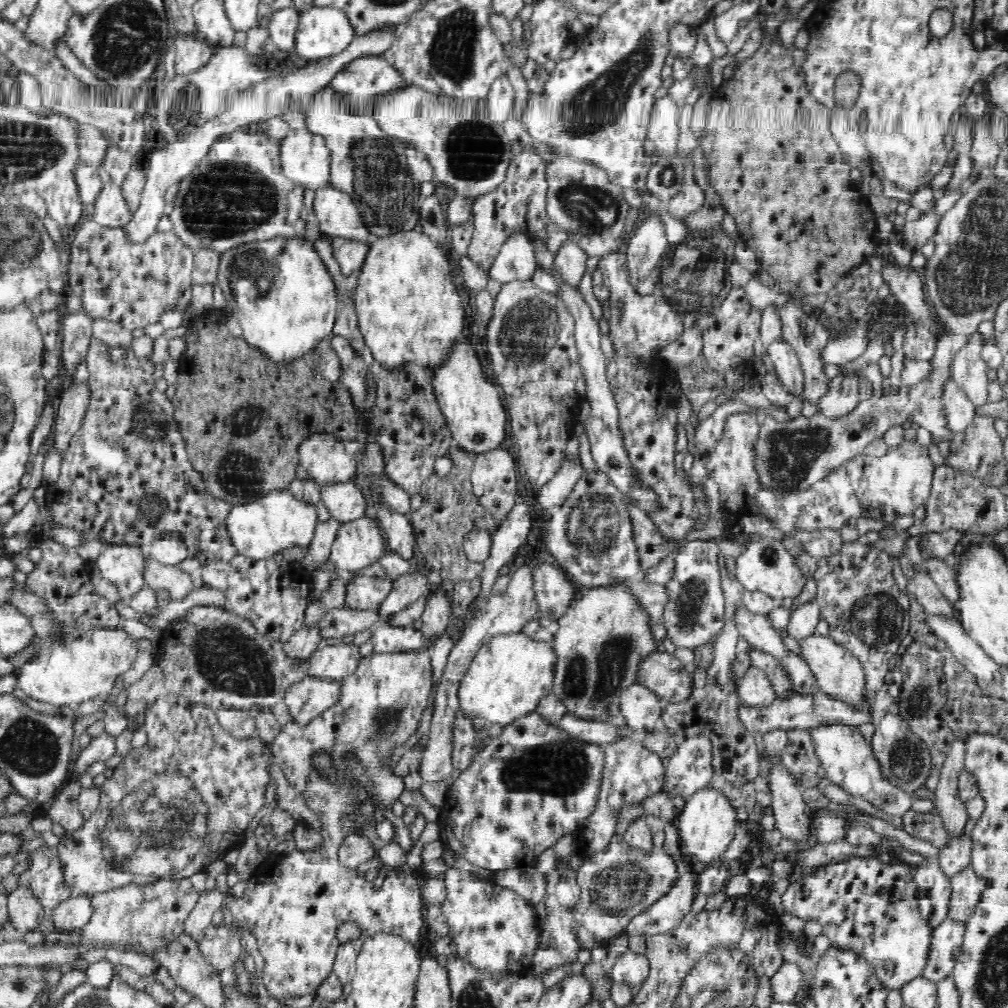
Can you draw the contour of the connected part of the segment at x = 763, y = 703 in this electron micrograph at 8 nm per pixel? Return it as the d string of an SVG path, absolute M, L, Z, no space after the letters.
M750 665L737 684L741 704L746 707L767 707L776 698L768 677L754 665Z

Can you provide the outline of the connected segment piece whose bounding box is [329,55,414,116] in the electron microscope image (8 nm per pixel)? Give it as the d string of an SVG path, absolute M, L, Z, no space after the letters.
M365 55L354 58L334 75L329 84L336 92L343 94L346 111L354 112L354 115L358 116L372 114L374 108L377 107L376 104L386 95L397 94L398 91L401 91L401 88L413 85L412 82L405 79L393 63L385 60L382 55Z

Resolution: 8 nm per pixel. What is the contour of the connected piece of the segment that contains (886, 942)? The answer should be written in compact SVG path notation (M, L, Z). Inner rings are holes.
M850 856L849 860L844 862L836 862L833 864L822 865L814 870L814 872L802 873L795 876L790 880L790 884L784 894L781 895L784 912L789 912L798 918L803 918L805 921L809 919L817 920L821 925L823 932L822 934L830 939L832 947L840 947L841 949L849 949L855 951L862 956L862 959L866 960L870 967L874 970L876 977L882 983L882 987L888 992L890 990L901 990L902 987L912 982L915 978L918 978L923 973L924 968L927 964L927 956L929 954L930 938L933 932L933 928L930 927L929 922L921 916L919 907L917 904L917 884L912 881L912 873L908 869L908 865L902 864L899 861L892 861L884 863L876 857L856 857Z

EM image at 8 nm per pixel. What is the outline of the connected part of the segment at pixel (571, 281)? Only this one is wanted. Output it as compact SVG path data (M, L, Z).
M572 240L564 241L557 250L554 259L554 273L560 282L579 289L580 280L586 272L588 255L585 250Z

